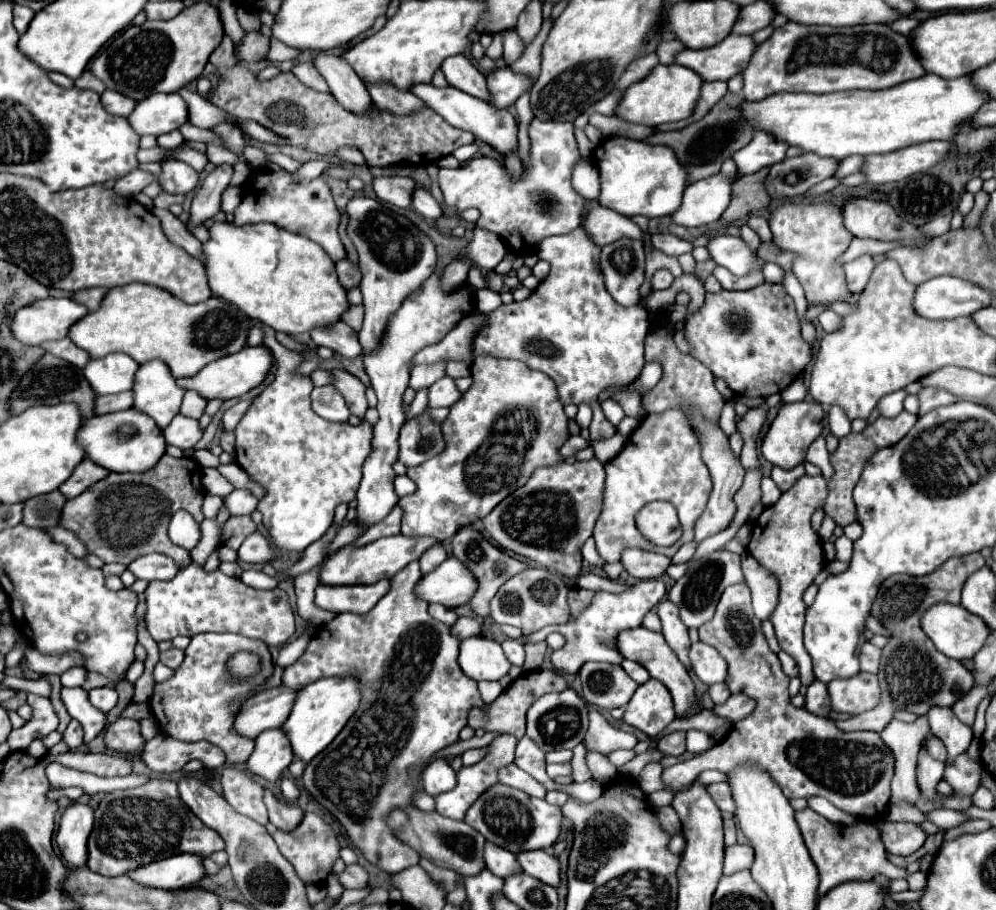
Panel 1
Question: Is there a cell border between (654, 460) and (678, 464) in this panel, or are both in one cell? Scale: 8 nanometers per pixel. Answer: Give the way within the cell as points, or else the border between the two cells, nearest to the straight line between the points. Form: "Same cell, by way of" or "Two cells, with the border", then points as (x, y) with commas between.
Same cell, by way of (667, 455)

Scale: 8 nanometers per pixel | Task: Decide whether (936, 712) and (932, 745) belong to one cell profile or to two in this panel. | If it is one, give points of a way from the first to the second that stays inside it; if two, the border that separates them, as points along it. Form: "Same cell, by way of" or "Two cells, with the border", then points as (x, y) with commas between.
Two cells, with the border (930, 734), (935, 734), (945, 744), (947, 756), (946, 761), (944, 762)

